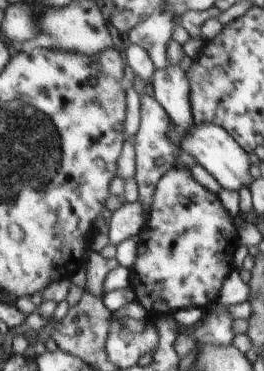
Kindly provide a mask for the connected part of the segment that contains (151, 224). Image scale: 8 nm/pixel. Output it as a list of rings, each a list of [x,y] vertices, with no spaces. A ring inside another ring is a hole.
[[[174,167],[164,174],[164,177],[158,182],[154,203],[147,222],[139,233],[141,240],[139,241],[136,265],[134,265],[131,271],[131,286],[135,289],[138,301],[142,302],[144,307],[151,311],[153,318],[168,314],[174,315],[174,313],[183,310],[184,308],[200,308],[205,310],[210,303],[216,301],[216,295],[219,295],[218,289],[222,289],[224,277],[232,271],[232,251],[234,251],[234,247],[238,245],[239,235],[236,235],[236,229],[234,229],[234,225],[232,225],[232,221],[230,221],[226,209],[222,209],[220,201],[214,197],[213,193],[208,193],[206,189],[202,189],[202,187],[192,179],[192,175],[188,173],[188,170],[189,169],[185,167]]]

